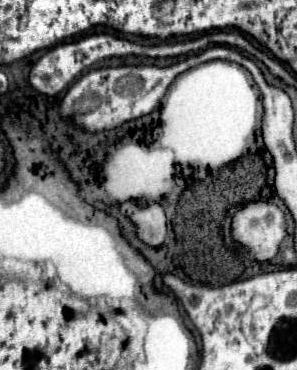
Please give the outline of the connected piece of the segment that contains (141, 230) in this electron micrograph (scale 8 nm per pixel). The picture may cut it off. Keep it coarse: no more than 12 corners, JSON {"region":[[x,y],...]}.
{"region":[[159,202],[121,204],[149,246],[161,246],[167,216]]}

